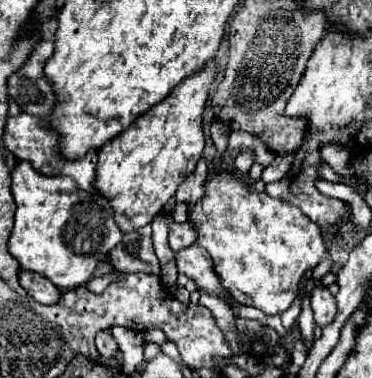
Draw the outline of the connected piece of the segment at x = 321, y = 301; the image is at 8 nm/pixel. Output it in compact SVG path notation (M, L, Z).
M315 287L313 289L311 309L315 313L315 323L319 327L325 327L333 321L335 313L337 313L337 305L335 305L335 297L329 293L327 287Z

